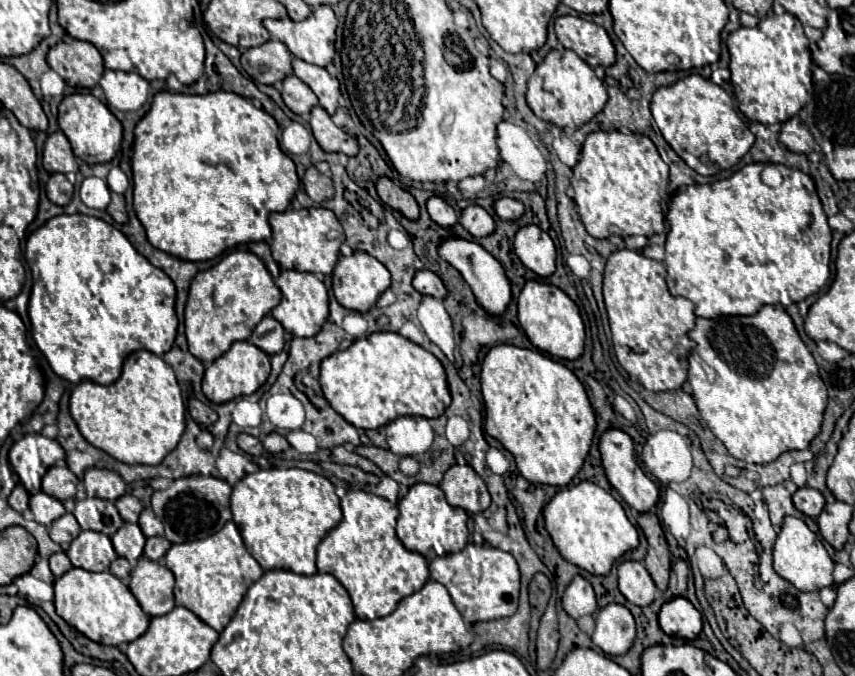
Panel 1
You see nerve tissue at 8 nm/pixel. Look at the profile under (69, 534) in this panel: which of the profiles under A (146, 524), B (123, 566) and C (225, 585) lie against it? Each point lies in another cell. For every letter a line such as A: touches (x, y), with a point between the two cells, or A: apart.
A: apart
B: apart
C: apart

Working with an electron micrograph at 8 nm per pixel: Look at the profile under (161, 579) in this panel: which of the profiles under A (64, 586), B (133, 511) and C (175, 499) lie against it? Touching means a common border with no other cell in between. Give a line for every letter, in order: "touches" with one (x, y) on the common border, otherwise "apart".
A: touches (138, 602)
B: apart
C: apart

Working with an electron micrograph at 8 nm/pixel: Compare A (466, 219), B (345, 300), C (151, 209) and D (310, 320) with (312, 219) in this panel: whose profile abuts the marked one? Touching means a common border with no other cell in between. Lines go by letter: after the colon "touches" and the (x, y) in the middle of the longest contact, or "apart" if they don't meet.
A: apart
B: touches (334, 264)
C: touches (270, 225)
D: touches (298, 270)

